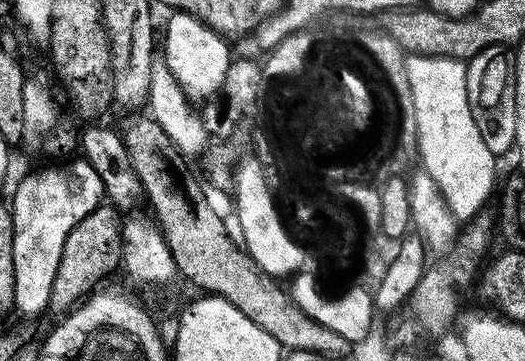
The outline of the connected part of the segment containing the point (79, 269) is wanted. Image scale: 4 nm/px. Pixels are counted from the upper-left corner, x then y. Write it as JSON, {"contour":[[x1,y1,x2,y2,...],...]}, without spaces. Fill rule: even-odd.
{"contour":[[114,207,94,208,88,216,81,218,63,243,61,262,53,278,49,312,55,318,70,313,96,287,98,280,103,280,121,264,121,216]]}

